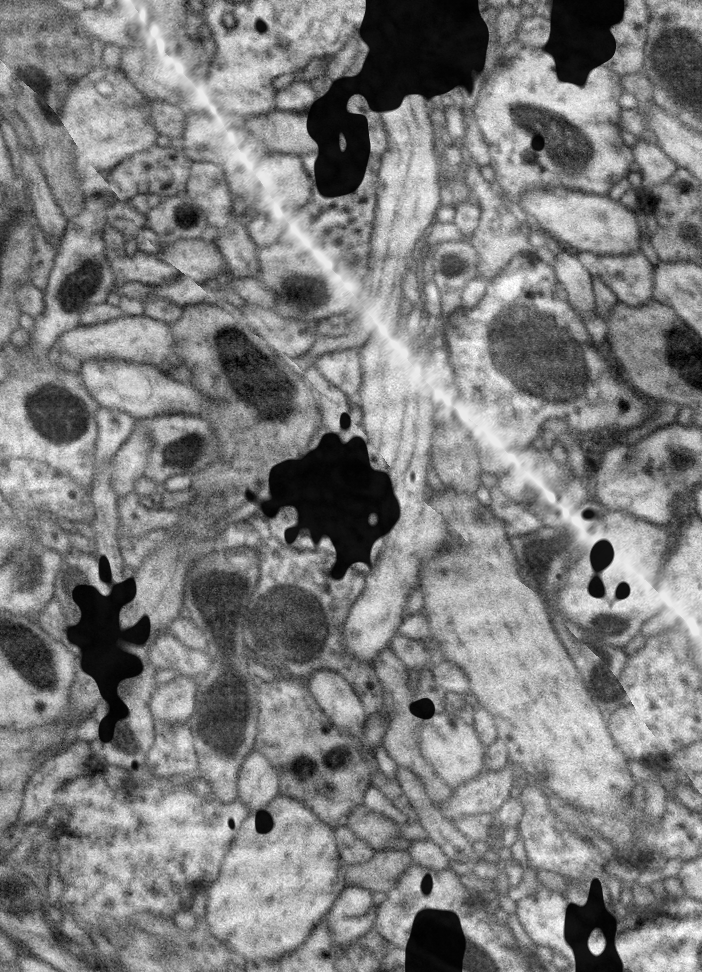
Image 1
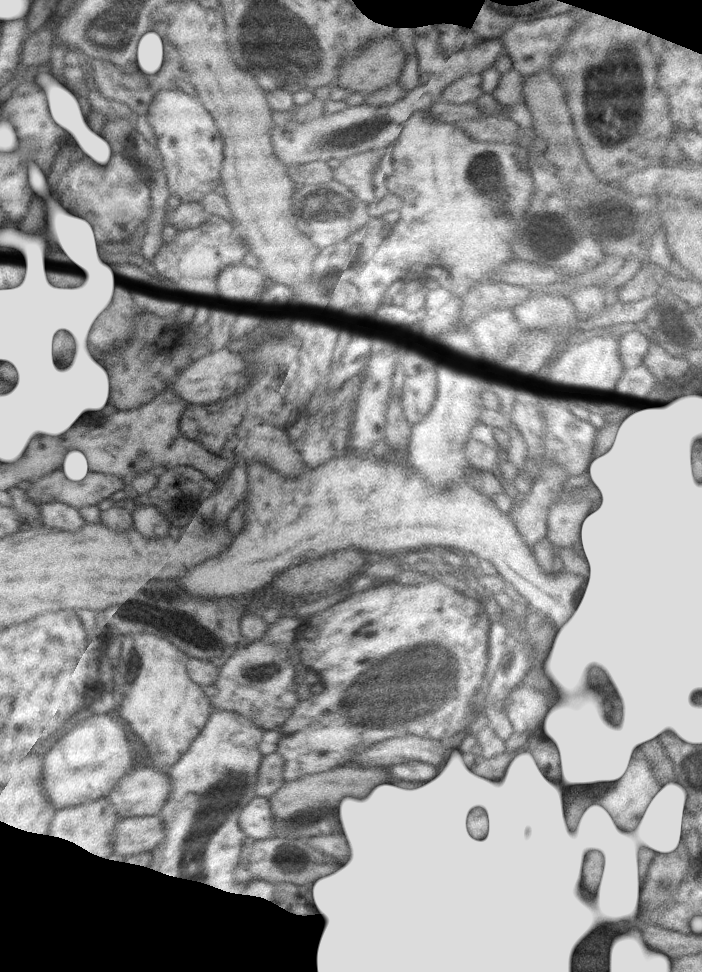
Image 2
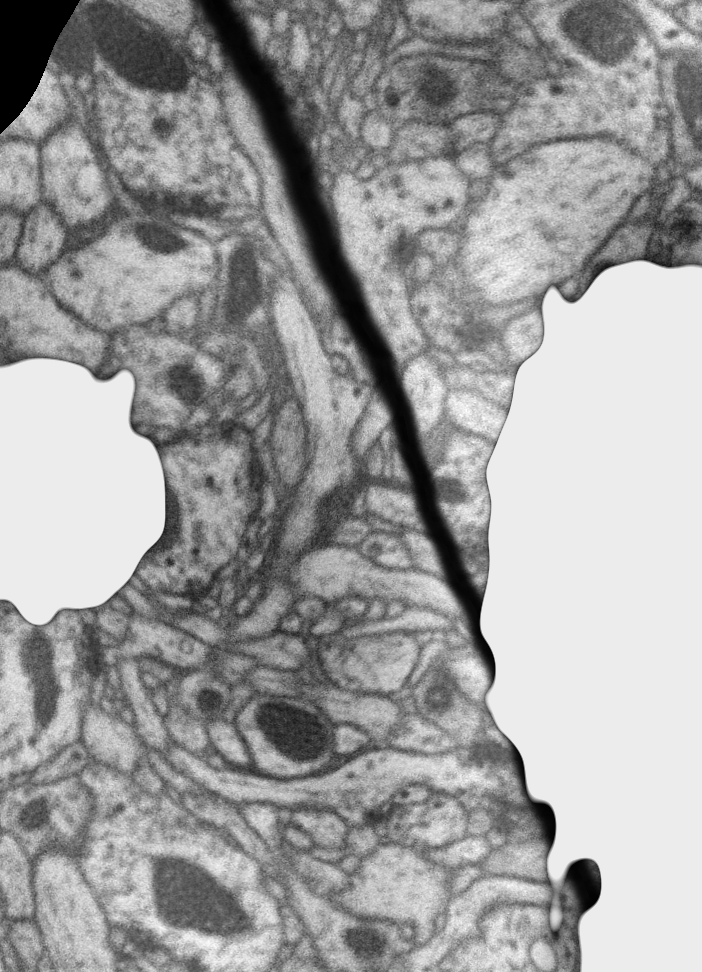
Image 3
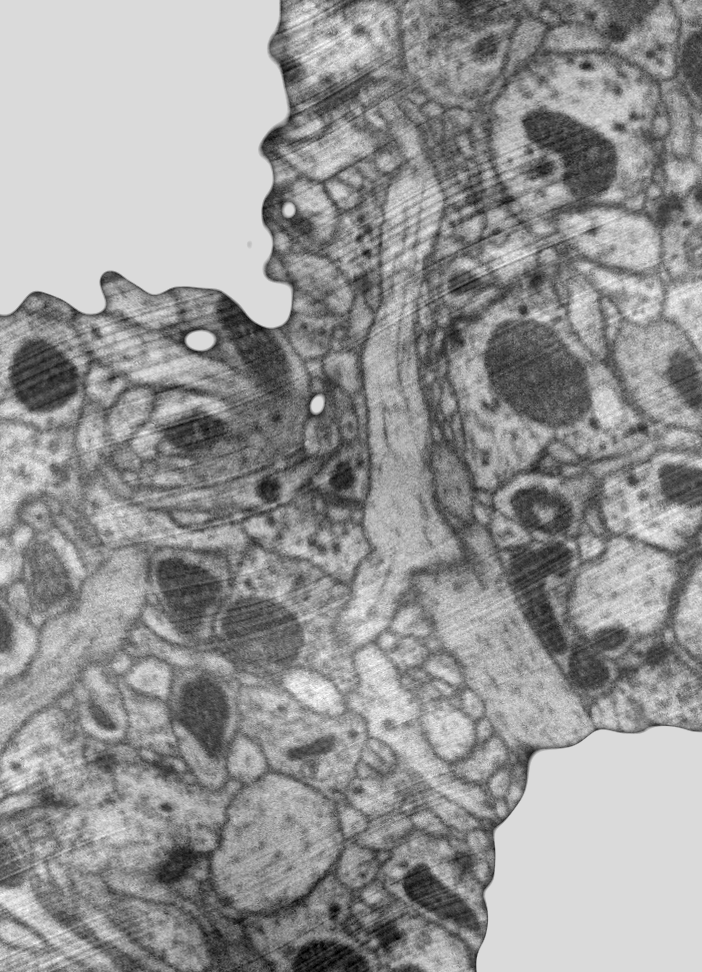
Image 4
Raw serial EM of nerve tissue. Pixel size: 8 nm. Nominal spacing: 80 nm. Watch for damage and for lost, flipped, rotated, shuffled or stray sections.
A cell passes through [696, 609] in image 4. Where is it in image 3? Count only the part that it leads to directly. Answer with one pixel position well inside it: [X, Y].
[73, 183]

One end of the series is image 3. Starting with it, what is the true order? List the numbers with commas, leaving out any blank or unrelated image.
3, 2, 4, 1

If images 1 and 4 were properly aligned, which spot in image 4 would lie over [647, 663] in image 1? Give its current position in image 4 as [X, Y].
[644, 679]

